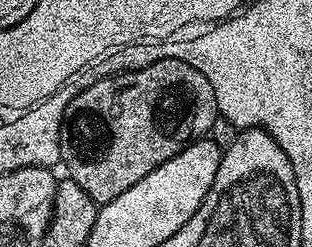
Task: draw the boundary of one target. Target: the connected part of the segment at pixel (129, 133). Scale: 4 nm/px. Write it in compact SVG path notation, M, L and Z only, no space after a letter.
M161 59L141 70L126 70L124 73L98 79L98 83L86 88L76 98L70 99L64 112L64 118L60 120L60 160L63 168L68 168L67 176L70 180L78 183L78 187L82 187L82 191L86 191L86 195L90 195L90 199L94 199L97 206L102 206L118 199L118 195L122 195L122 191L130 191L130 187L134 187L134 183L138 183L138 179L146 179L146 175L150 175L150 171L154 171L154 167L162 167L162 163L166 163L166 159L174 159L174 155L178 155L178 151L185 149L191 141L207 138L211 131L211 124L214 123L217 116L214 87L210 87L208 77L202 75L202 71L190 67L190 63L184 63L182 59Z

